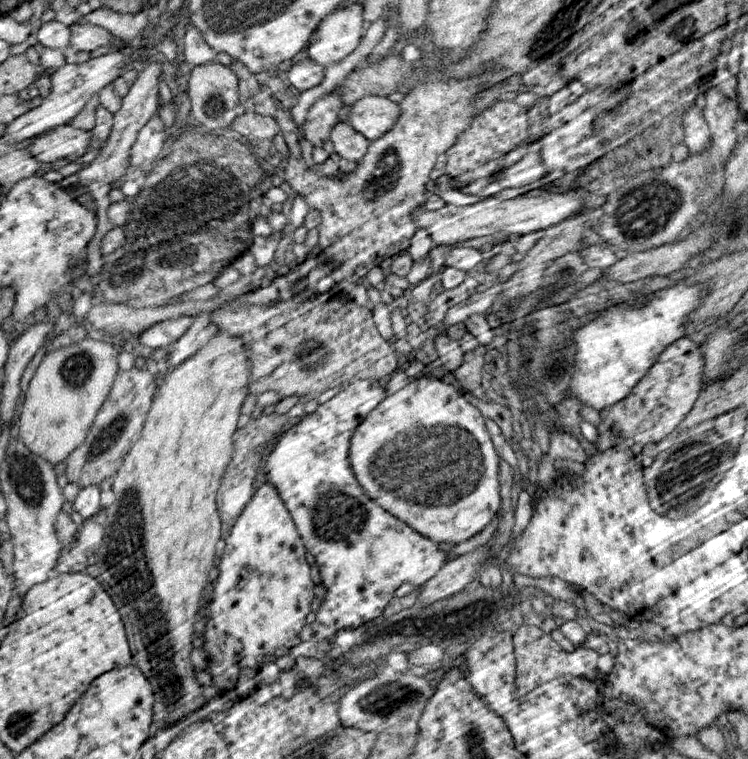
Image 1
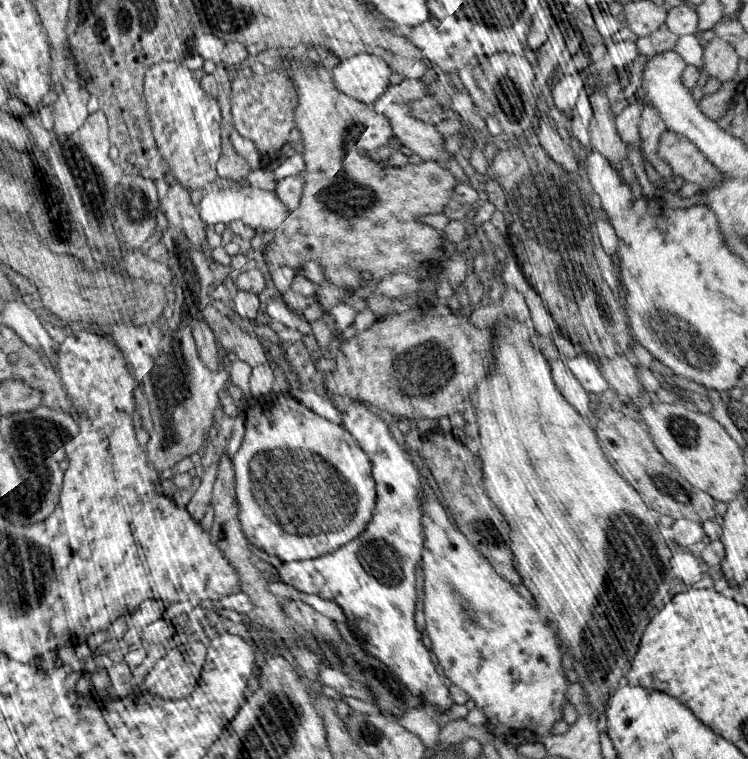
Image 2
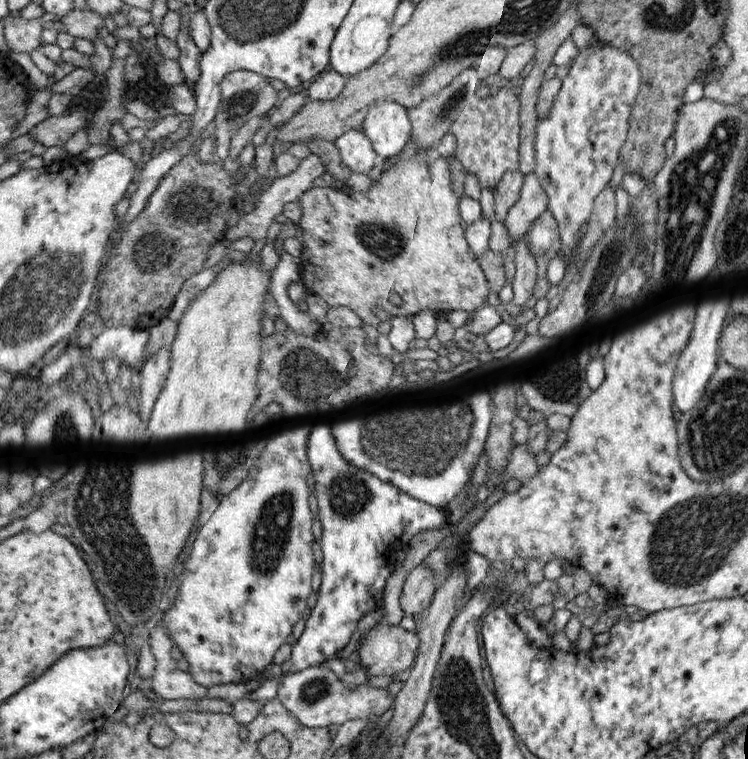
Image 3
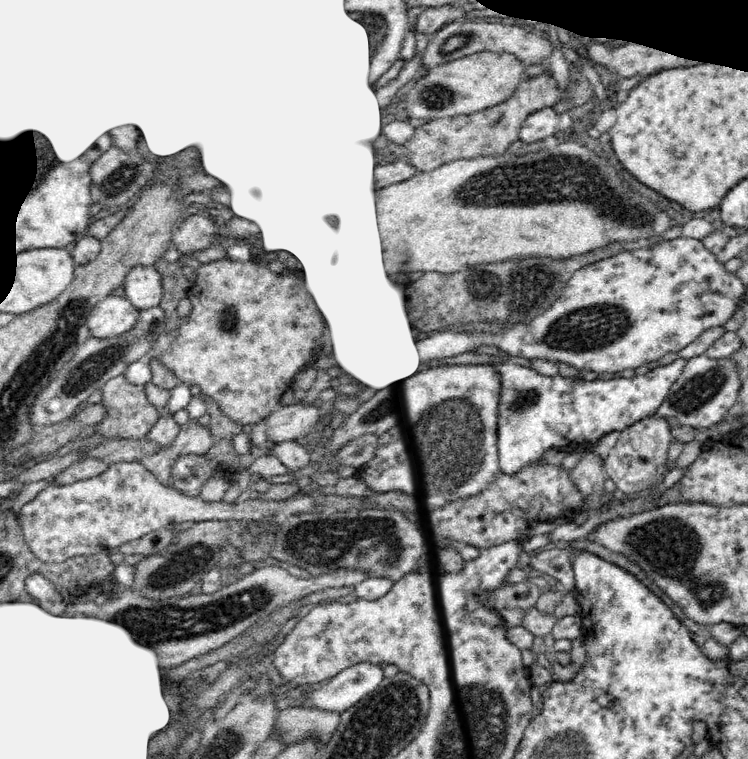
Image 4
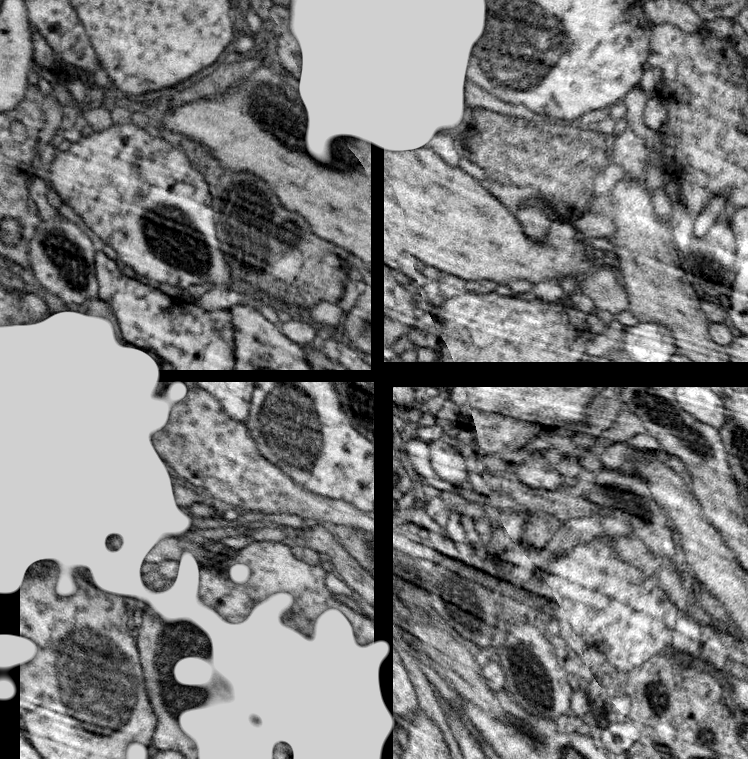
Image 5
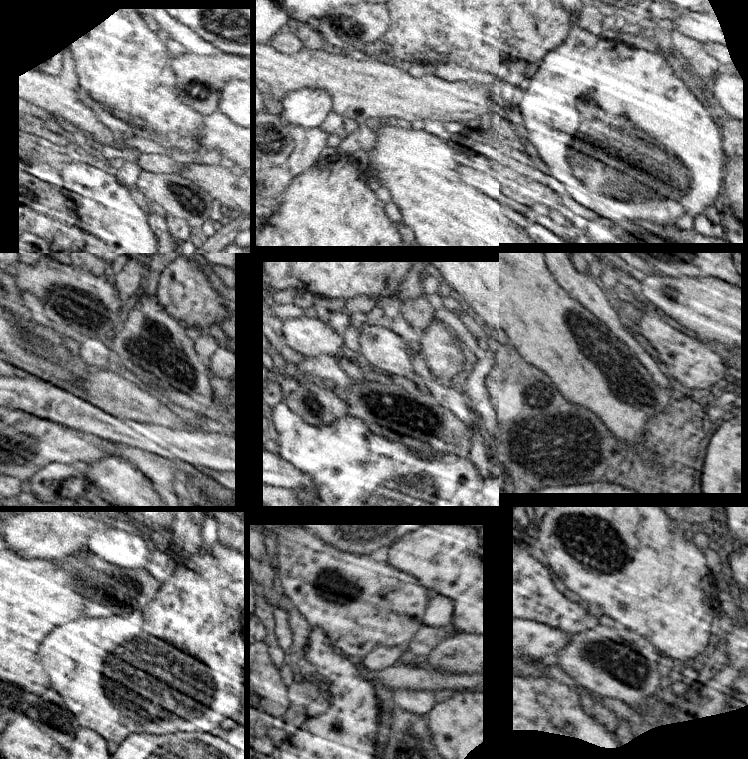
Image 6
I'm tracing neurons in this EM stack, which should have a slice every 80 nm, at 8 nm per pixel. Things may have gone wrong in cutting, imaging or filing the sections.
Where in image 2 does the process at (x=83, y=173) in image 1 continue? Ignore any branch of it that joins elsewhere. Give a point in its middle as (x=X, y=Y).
(x=604, y=133)

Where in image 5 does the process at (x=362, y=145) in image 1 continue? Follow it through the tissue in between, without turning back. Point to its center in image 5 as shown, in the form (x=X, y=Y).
(x=650, y=344)

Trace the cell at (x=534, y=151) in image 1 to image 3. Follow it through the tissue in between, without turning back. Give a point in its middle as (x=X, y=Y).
(x=532, y=199)

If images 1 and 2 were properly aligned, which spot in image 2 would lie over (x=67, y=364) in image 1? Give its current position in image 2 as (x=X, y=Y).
(x=690, y=420)

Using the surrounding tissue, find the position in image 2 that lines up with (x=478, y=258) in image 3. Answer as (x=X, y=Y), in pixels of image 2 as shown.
(x=289, y=200)

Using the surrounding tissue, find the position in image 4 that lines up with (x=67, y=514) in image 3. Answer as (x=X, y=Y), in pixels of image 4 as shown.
(x=589, y=149)

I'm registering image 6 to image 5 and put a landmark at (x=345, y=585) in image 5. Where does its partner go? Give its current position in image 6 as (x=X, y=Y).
(x=194, y=498)

